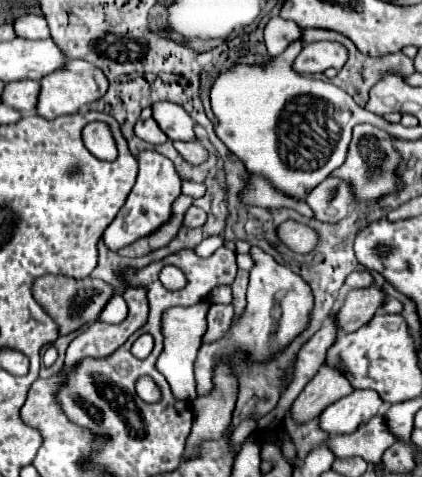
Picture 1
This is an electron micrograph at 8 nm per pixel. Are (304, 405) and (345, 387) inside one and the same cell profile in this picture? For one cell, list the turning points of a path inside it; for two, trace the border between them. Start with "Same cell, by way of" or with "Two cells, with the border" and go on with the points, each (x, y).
Same cell, by way of (324, 397)

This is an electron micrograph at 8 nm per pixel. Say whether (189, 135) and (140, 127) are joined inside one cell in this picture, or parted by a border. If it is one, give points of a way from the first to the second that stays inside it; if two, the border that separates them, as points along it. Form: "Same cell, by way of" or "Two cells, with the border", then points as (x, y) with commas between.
Two cells, with the border (153, 117), (157, 121), (157, 124), (160, 126), (160, 129), (168, 136), (168, 139)

